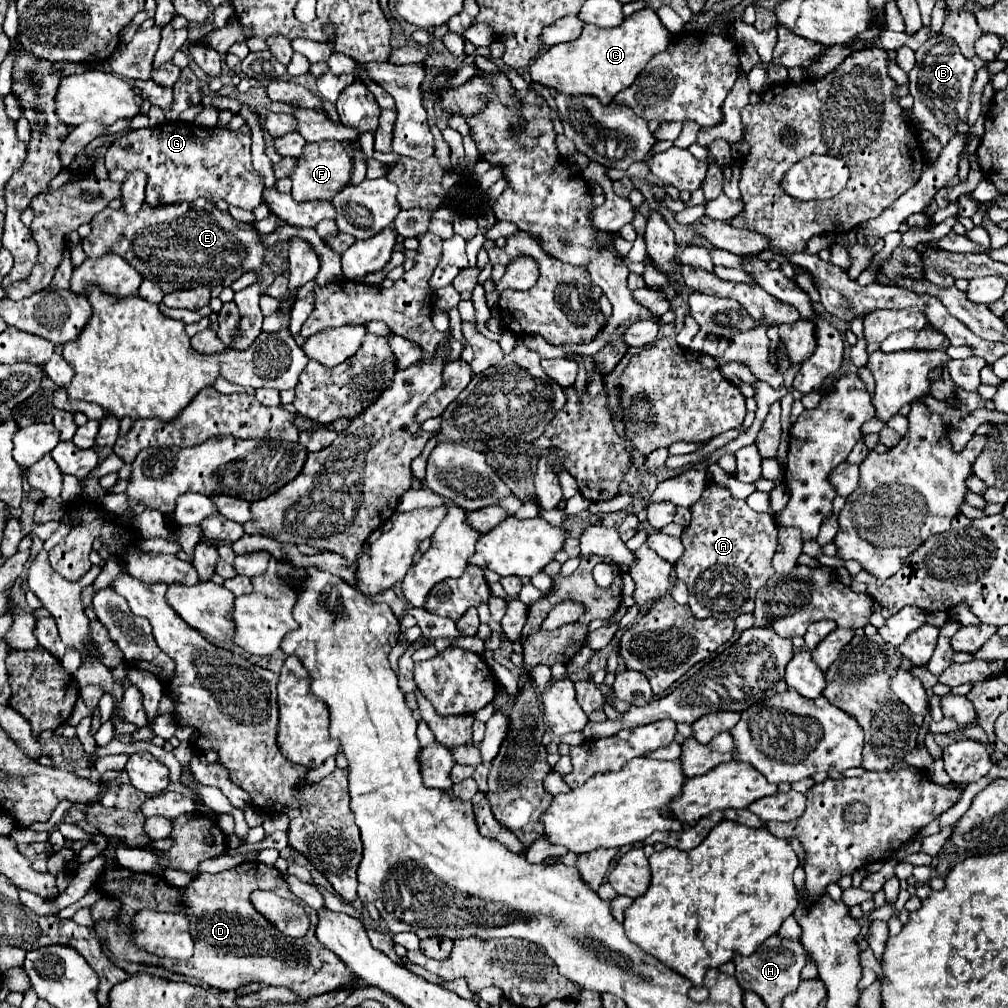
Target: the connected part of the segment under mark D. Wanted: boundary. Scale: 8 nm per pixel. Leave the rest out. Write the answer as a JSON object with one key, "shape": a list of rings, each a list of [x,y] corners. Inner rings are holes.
{"shape":[[[256,861],[256,863],[242,863],[238,867],[232,867],[232,871],[222,871],[222,873],[216,873],[216,875],[212,875],[212,873],[200,875],[186,889],[178,889],[178,887],[170,885],[162,875],[134,873],[134,871],[124,869],[124,867],[108,865],[100,873],[100,877],[98,877],[98,881],[96,881],[94,887],[102,895],[120,901],[122,903],[122,909],[112,919],[100,919],[100,921],[96,921],[94,923],[94,931],[96,931],[98,939],[108,947],[108,951],[110,951],[110,955],[114,959],[124,959],[124,961],[132,961],[132,963],[146,963],[146,965],[150,965],[150,963],[152,965],[162,965],[168,971],[182,973],[182,975],[192,977],[192,979],[200,979],[206,985],[216,987],[216,989],[224,989],[224,991],[238,989],[238,987],[244,987],[244,985],[250,985],[250,983],[262,983],[262,985],[274,985],[274,987],[288,987],[300,999],[310,999],[310,997],[322,995],[322,993],[332,991],[332,989],[338,989],[338,987],[350,987],[354,983],[354,973],[330,949],[326,949],[316,939],[316,935],[314,935],[314,929],[316,929],[316,923],[318,923],[318,917],[316,917],[316,911],[314,909],[304,909],[306,915],[310,917],[310,929],[300,939],[288,939],[288,937],[284,937],[284,933],[280,933],[278,929],[274,929],[272,923],[262,913],[258,913],[254,909],[250,895],[256,889],[274,891],[276,893],[276,871],[278,871],[276,867],[264,865],[260,861]],[[140,909],[170,911],[170,913],[174,913],[174,911],[188,911],[186,917],[190,921],[190,935],[194,937],[194,955],[188,961],[174,961],[174,965],[168,965],[168,959],[158,959],[158,957],[150,955],[150,953],[144,953],[144,951],[132,947],[128,943],[128,939],[124,935],[120,935],[120,933],[128,927],[126,923],[130,921],[132,913],[134,911],[140,911]]]}

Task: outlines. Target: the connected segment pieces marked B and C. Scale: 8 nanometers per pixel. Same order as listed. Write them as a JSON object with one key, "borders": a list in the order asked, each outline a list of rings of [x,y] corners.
{"borders":[[[[934,35],[926,43],[922,43],[916,51],[916,67],[910,71],[910,93],[914,95],[914,121],[920,129],[928,129],[934,137],[946,145],[952,137],[956,137],[956,127],[964,123],[968,107],[970,107],[970,87],[976,77],[974,61],[966,59],[960,53],[960,47],[942,37]]],[[[644,7],[626,17],[618,27],[600,29],[596,25],[584,25],[578,39],[544,49],[530,65],[530,77],[536,83],[554,87],[568,95],[596,95],[604,105],[608,105],[616,93],[632,85],[654,55],[668,49],[670,41],[672,35],[656,11]]]]}

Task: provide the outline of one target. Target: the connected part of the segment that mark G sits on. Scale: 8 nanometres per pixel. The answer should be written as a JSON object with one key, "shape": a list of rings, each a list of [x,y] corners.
{"shape":[[[166,121],[154,129],[136,129],[128,137],[116,141],[114,145],[108,147],[106,151],[106,169],[122,167],[128,173],[132,171],[144,171],[148,175],[148,185],[146,185],[146,199],[150,207],[160,207],[160,205],[174,205],[174,203],[184,203],[184,201],[196,201],[196,199],[208,199],[210,203],[226,201],[228,205],[254,211],[258,205],[262,205],[262,193],[264,193],[264,181],[262,177],[254,171],[252,167],[252,157],[250,157],[250,127],[242,125],[238,131],[228,131],[228,129],[218,129],[218,127],[198,127],[196,123],[188,121]]]}

